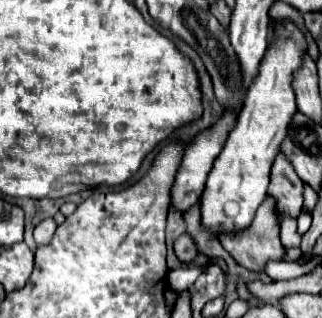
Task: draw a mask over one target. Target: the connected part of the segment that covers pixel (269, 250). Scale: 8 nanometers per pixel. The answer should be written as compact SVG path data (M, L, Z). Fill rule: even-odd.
M269 200L259 206L249 230L243 230L237 236L225 234L221 244L239 266L251 272L265 272L267 262L285 260L285 248L279 240L277 214L273 214Z

